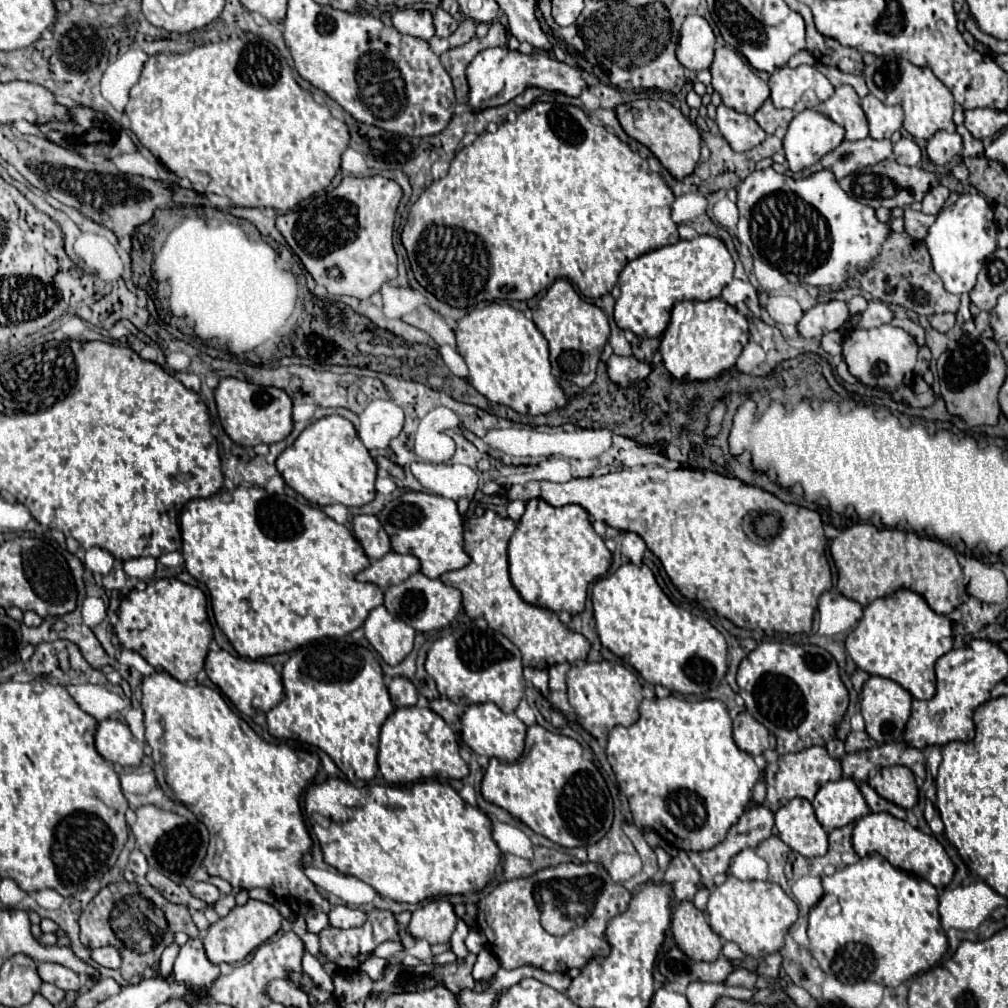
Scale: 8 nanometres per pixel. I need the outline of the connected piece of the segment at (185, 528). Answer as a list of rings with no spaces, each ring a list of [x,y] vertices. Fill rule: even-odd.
[[[238,486],[230,492],[230,502],[224,502],[222,496],[210,496],[210,498],[200,498],[200,500],[190,500],[184,506],[184,512],[180,516],[180,526],[182,526],[182,556],[184,556],[184,566],[188,570],[188,574],[192,578],[196,578],[198,582],[204,582],[210,590],[210,602],[212,602],[212,610],[214,610],[214,618],[218,628],[228,636],[230,644],[234,646],[234,650],[242,656],[242,658],[250,658],[250,660],[258,660],[258,658],[266,658],[272,654],[280,654],[280,652],[290,652],[302,644],[308,644],[312,640],[320,640],[326,636],[346,636],[350,632],[354,632],[356,628],[362,626],[362,622],[366,620],[368,612],[376,606],[380,606],[384,602],[382,590],[376,584],[364,584],[364,582],[356,582],[354,576],[358,572],[362,572],[370,560],[366,558],[362,546],[356,542],[356,538],[352,536],[352,530],[334,522],[332,518],[328,518],[320,508],[308,506],[308,504],[300,504],[294,498],[282,494],[282,496],[270,496],[266,494],[262,488],[258,486]]]

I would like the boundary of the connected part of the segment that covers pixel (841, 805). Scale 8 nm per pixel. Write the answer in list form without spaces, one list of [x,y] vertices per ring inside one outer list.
[[[848,778],[824,784],[814,796],[812,806],[818,822],[826,830],[842,828],[870,812],[856,782]]]

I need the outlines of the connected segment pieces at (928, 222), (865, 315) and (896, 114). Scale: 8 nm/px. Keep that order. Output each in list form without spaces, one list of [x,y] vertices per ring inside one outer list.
[[[904,208],[904,228],[910,236],[924,240],[928,234],[928,228],[934,224],[937,215],[926,215],[922,212],[916,212],[912,208]]]
[[[872,300],[872,302],[868,302],[868,308],[862,312],[858,328],[874,328],[874,326],[888,324],[890,320],[892,320],[890,308],[880,300]]]
[[[872,94],[862,98],[862,110],[868,118],[870,136],[874,140],[890,138],[892,132],[900,130],[900,126],[902,126],[902,118],[904,118],[902,108],[900,106],[886,106],[878,98],[874,98]]]

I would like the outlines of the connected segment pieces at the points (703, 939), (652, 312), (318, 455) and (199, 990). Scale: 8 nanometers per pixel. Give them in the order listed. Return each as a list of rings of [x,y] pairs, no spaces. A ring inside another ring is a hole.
[[[692,902],[676,906],[672,916],[672,934],[678,948],[696,962],[714,962],[722,952],[720,936],[708,926],[704,914]]]
[[[702,234],[694,240],[678,240],[626,264],[620,272],[620,298],[614,306],[618,328],[632,330],[642,338],[658,338],[668,322],[670,310],[680,300],[720,298],[724,286],[734,280],[734,260],[722,240]]]
[[[326,416],[304,428],[296,442],[282,450],[276,468],[292,490],[320,508],[328,504],[364,506],[376,494],[376,462],[362,446],[352,422],[342,416]]]
[[[190,938],[182,948],[174,964],[174,980],[186,982],[190,990],[182,996],[184,1002],[208,1002],[206,990],[210,988],[210,982],[214,982],[220,976],[220,968],[214,966],[206,954],[204,946],[198,938]]]

